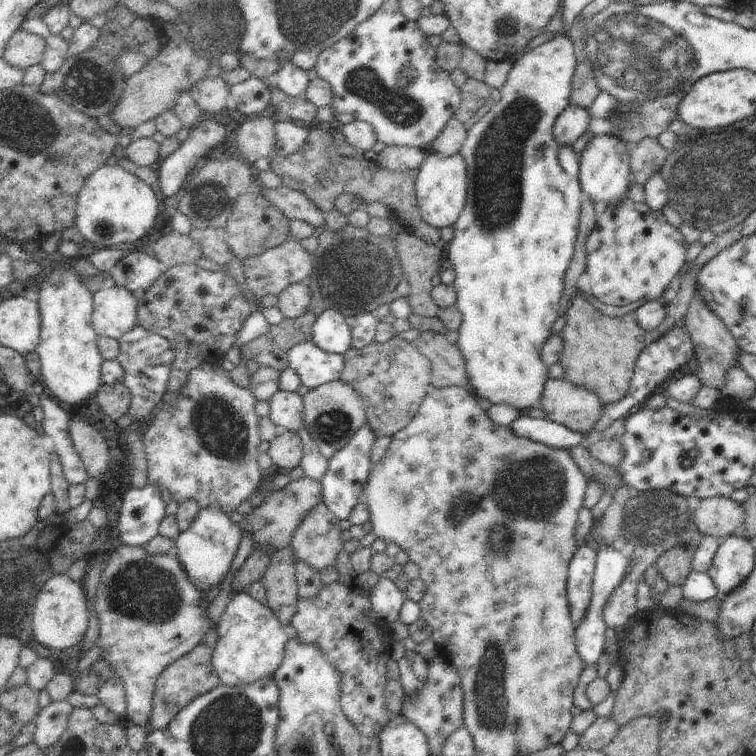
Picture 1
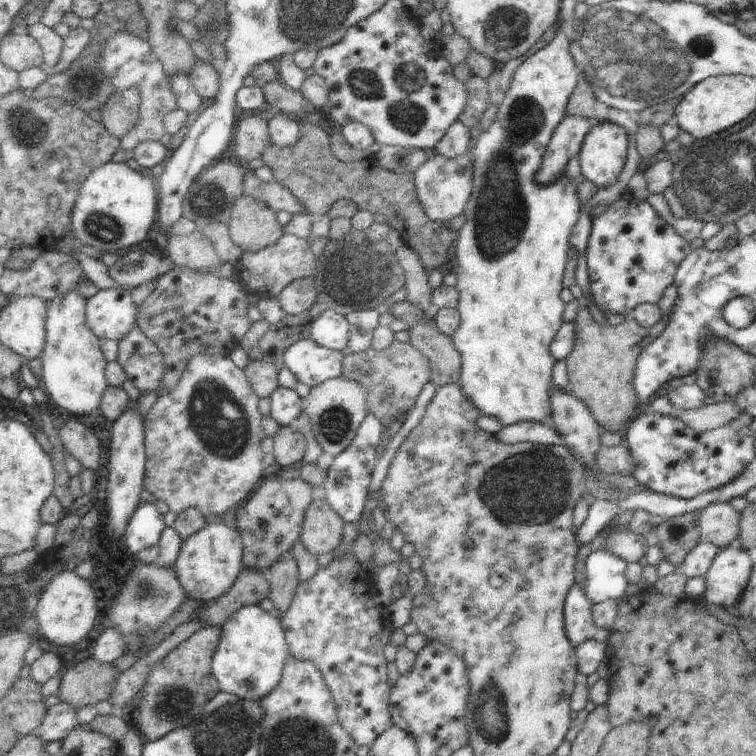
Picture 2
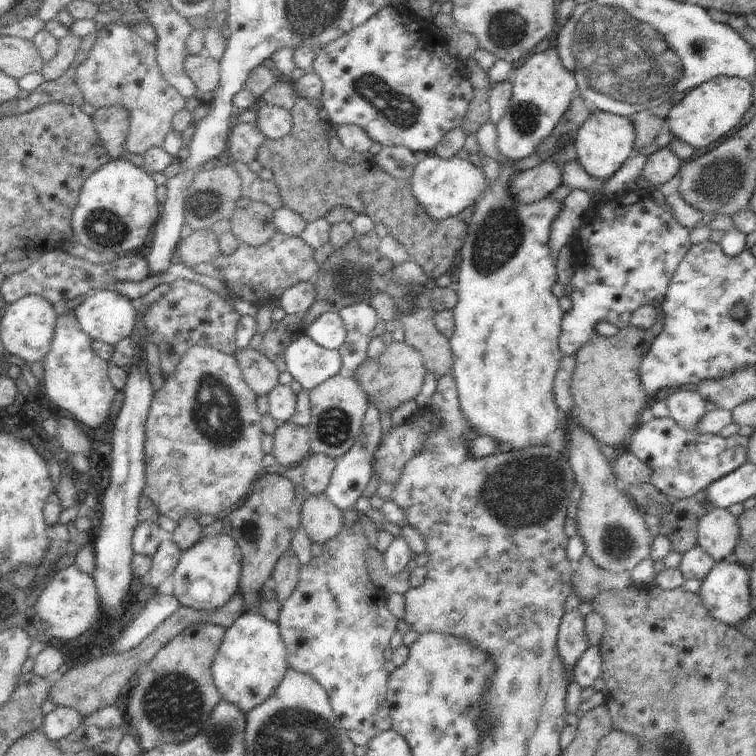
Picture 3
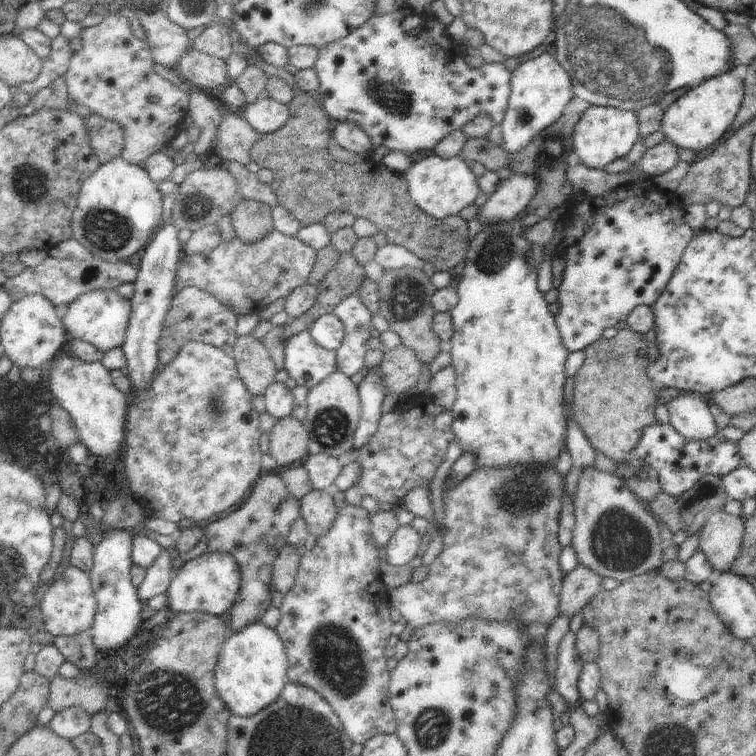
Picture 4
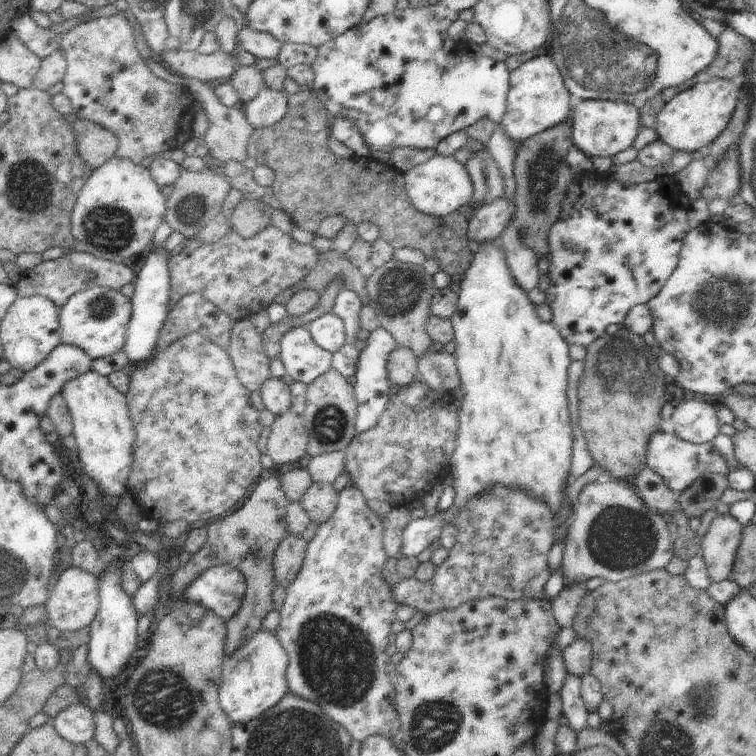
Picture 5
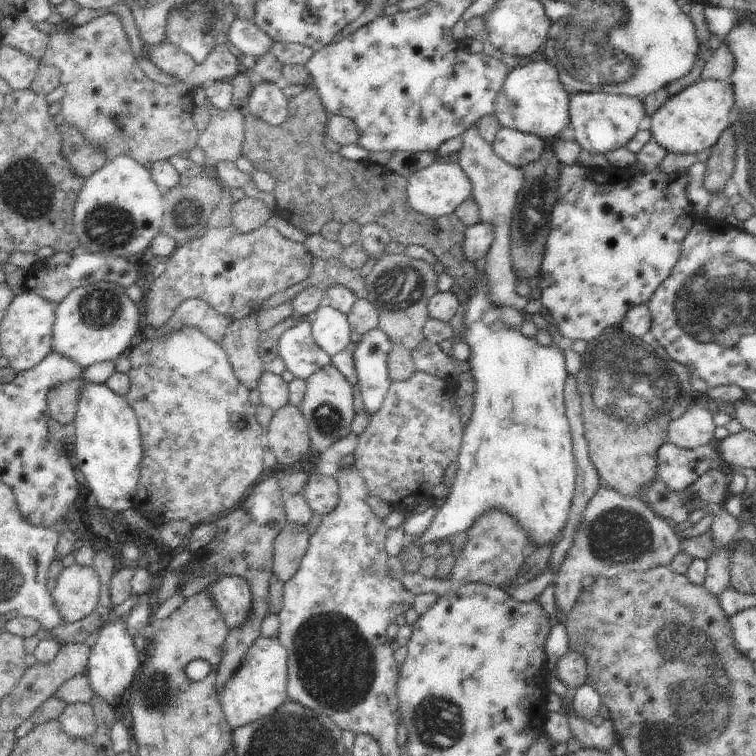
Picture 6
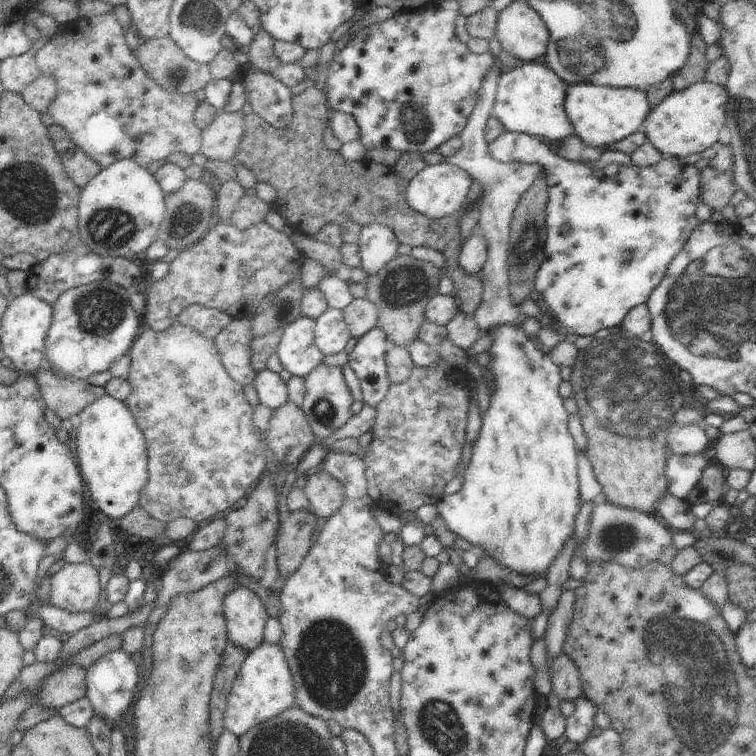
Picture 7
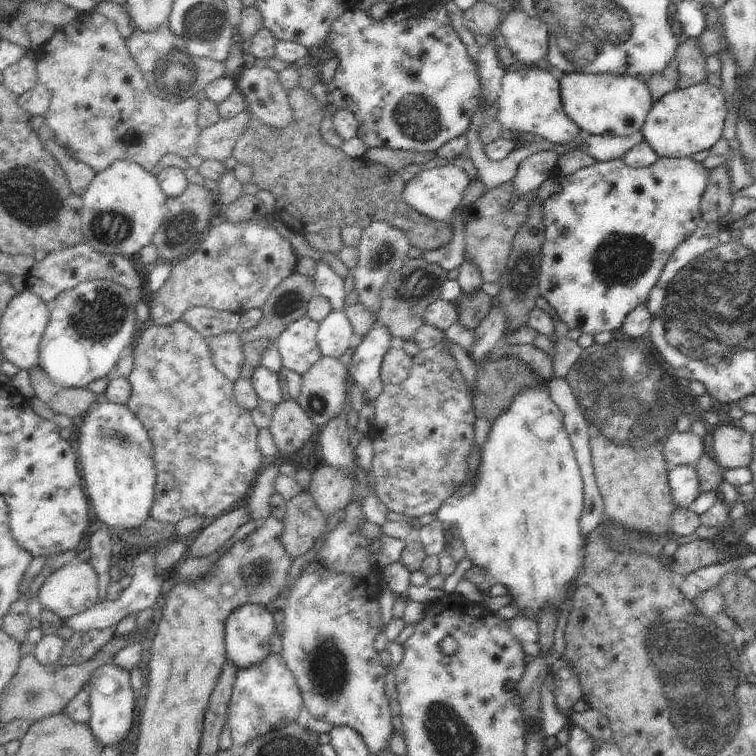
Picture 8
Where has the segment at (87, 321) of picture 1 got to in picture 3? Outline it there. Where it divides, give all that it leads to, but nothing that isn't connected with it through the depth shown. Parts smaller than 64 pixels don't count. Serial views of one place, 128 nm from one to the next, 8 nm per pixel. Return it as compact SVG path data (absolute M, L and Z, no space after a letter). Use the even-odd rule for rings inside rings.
M63 305L56 307L56 330L50 352L43 361L42 389L54 404L64 412L68 410L78 423L84 424L90 430L98 430L108 424L108 414L118 391L108 376L109 363L92 350L93 339L80 330L76 320L76 308L64 312L62 307Z

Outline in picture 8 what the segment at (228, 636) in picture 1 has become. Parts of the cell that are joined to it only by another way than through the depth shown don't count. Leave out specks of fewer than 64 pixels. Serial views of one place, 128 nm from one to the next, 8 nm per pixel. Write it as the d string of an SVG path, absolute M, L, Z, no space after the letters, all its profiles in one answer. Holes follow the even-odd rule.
M270 653L255 667L237 672L227 711L226 725L231 730L233 748L242 751L252 741L272 731L297 723L303 700L294 673L287 667L281 655Z

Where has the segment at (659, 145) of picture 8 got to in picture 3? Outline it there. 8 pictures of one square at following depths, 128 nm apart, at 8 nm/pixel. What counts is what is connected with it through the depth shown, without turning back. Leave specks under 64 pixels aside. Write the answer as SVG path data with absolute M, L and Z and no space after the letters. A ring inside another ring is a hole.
M725 75L712 78L675 100L674 108L665 118L664 131L670 131L674 137L690 144L695 150L708 148L741 122L752 105L752 94L754 84L751 79Z

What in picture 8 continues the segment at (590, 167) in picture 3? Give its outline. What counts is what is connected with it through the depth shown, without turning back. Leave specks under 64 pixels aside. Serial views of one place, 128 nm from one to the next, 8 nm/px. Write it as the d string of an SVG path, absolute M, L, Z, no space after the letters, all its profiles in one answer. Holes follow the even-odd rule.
M579 72L563 73L560 80L561 99L564 112L589 135L633 135L641 130L645 123L647 114L652 110L650 87L647 82L642 81L634 75L616 75L612 73L588 73Z

